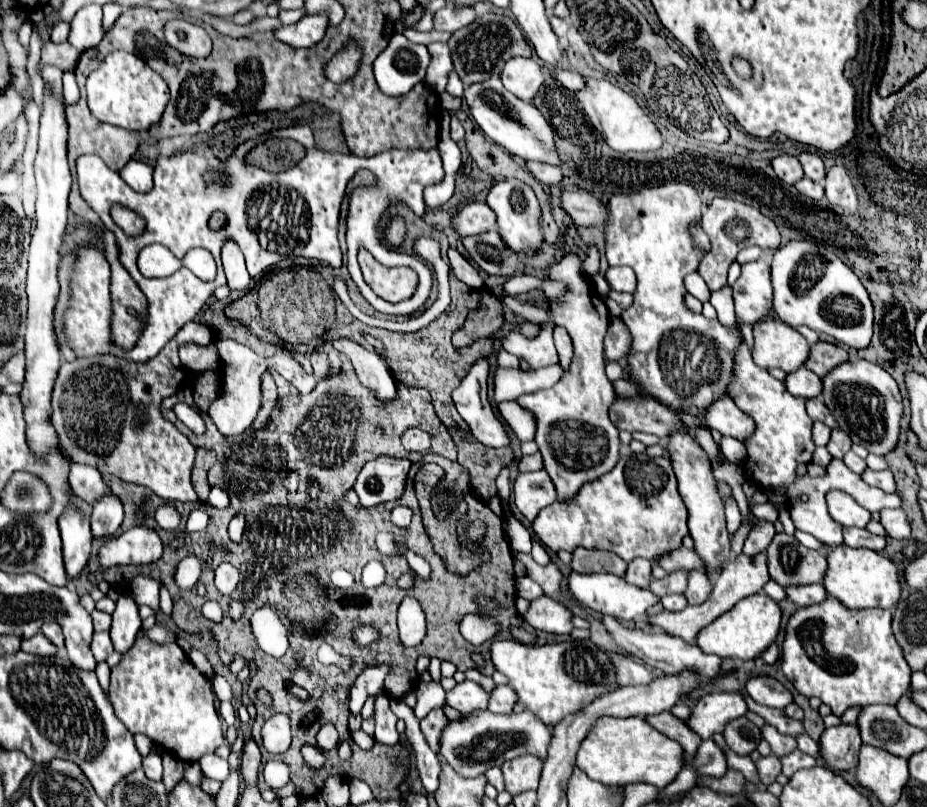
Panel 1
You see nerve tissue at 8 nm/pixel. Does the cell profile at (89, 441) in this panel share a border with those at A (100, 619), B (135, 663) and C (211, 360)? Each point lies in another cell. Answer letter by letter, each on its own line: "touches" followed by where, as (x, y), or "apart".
A: apart
B: apart
C: touches (194, 344)

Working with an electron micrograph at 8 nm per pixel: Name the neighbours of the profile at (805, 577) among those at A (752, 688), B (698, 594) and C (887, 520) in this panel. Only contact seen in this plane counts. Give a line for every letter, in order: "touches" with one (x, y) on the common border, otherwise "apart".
A: apart
B: apart
C: apart

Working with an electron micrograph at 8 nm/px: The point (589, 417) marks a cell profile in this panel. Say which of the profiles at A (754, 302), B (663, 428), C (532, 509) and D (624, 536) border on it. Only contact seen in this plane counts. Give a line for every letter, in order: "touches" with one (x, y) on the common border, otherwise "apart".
A: touches (613, 389)
B: touches (611, 419)
C: touches (552, 482)
D: touches (590, 481)

